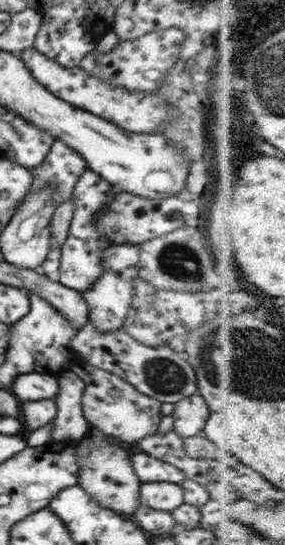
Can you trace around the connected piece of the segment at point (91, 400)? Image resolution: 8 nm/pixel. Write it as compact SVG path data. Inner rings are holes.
M80 361L76 366L72 366L71 370L82 377L85 383L86 390L82 396L83 414L88 422L93 424L94 431L97 431L97 428L99 428L101 432L98 433L103 434L104 437L107 437L107 434L109 434L111 438L119 438L123 442L139 442L142 438L158 432L162 419L160 412L162 402L141 394L134 386L131 386L126 380L121 380L116 374L111 374L100 368L91 367L87 363Z

